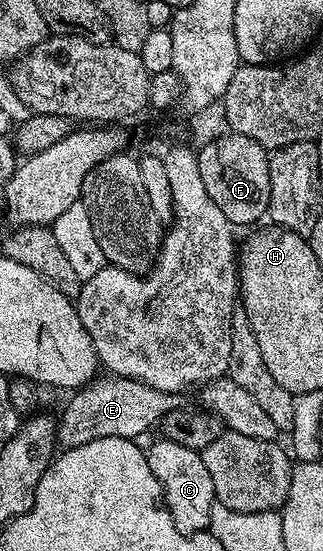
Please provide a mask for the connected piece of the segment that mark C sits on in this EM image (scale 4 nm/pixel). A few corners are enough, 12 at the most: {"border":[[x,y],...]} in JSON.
{"border":[[157,437],[150,473],[183,535],[208,531],[214,481],[201,452]]}

